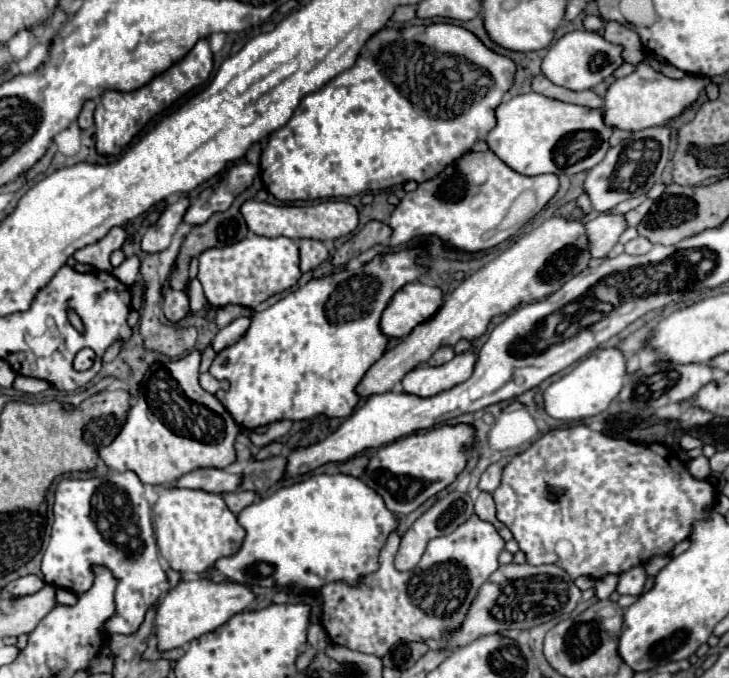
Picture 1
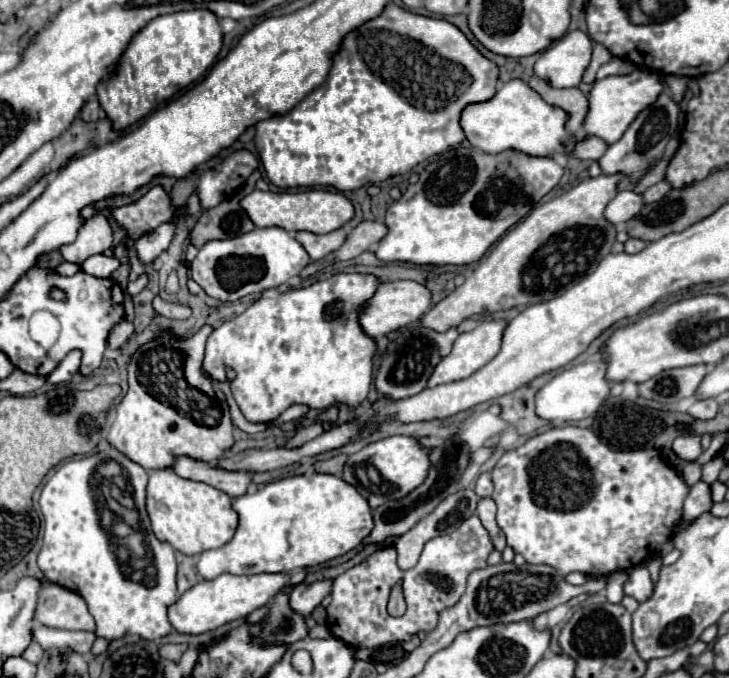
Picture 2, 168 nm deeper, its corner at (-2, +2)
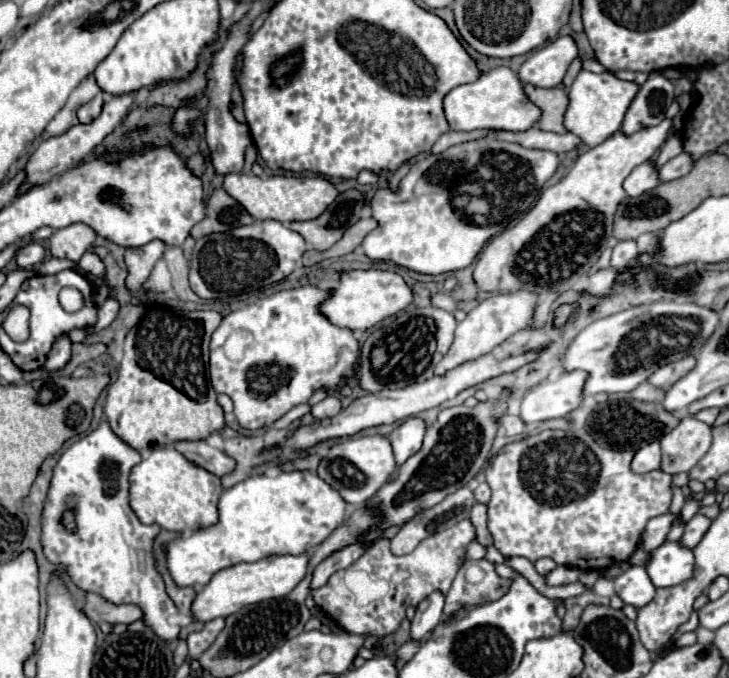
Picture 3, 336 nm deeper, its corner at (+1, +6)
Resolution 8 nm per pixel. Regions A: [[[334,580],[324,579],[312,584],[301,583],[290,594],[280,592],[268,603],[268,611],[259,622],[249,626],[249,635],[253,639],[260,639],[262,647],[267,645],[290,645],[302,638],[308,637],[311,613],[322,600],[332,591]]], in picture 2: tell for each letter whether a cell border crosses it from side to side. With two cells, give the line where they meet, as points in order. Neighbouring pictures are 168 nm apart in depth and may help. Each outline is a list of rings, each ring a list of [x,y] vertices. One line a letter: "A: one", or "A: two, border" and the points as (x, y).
A: two, border (290, 594), (290, 606), (309, 620)

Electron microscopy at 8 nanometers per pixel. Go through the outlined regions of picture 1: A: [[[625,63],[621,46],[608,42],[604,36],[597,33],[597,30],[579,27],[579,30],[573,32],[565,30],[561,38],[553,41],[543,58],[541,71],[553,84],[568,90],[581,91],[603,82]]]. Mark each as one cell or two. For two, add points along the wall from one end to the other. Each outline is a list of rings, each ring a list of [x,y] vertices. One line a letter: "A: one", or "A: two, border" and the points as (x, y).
A: one

